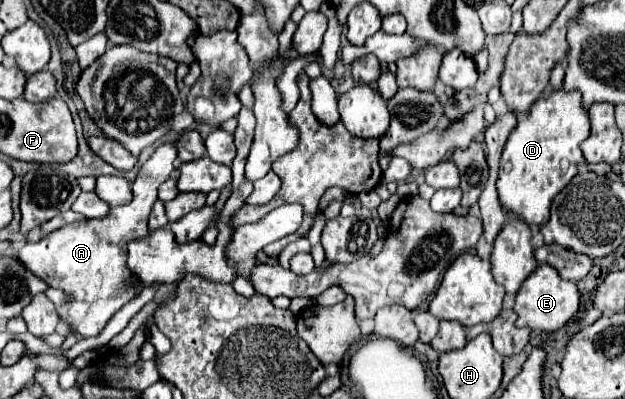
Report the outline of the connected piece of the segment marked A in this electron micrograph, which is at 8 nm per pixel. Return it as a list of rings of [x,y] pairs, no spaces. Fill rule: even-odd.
[[[176,143],[160,145],[136,175],[132,183],[134,199],[130,203],[112,207],[102,219],[82,219],[64,225],[40,241],[26,243],[20,249],[18,259],[26,269],[40,279],[46,279],[50,287],[58,287],[68,295],[69,299],[63,306],[63,318],[78,337],[86,339],[98,335],[108,319],[138,293],[138,289],[128,287],[130,271],[126,269],[126,245],[148,235],[148,215],[158,199],[158,187],[170,177],[176,157]]]

